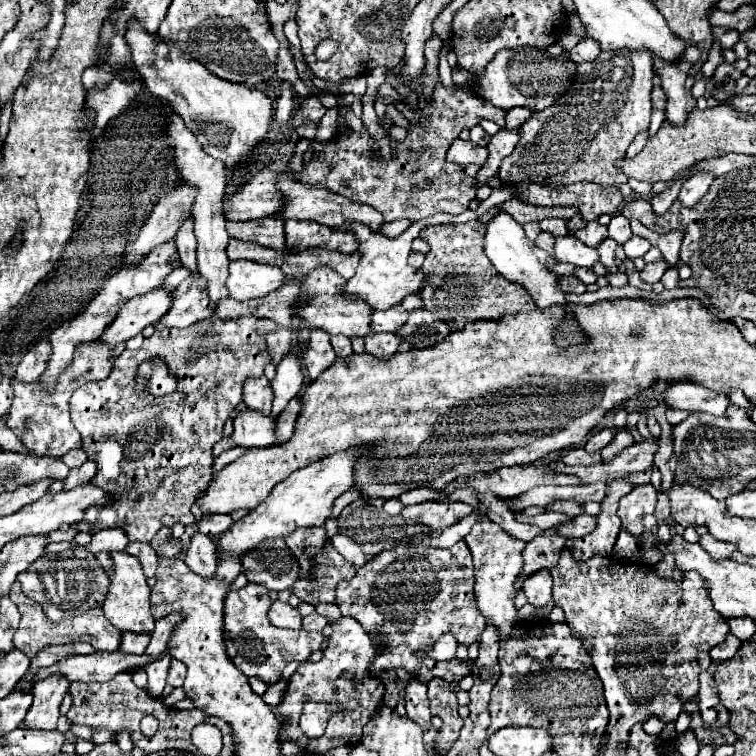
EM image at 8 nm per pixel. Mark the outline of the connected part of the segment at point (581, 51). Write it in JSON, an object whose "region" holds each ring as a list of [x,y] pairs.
{"region":[[[587,36],[587,38],[583,38],[583,40],[569,52],[569,60],[575,62],[575,64],[581,64],[581,62],[593,62],[599,54],[601,54],[599,44]]]}

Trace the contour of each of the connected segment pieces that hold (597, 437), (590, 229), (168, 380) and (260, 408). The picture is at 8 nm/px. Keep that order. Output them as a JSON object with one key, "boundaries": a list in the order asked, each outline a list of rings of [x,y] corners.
{"boundaries":[[[[605,428],[605,430],[599,430],[597,434],[593,434],[591,436],[591,440],[587,442],[587,446],[585,446],[585,450],[587,452],[599,452],[601,448],[605,448],[609,442],[613,442],[613,430],[609,430],[609,428]]],[[[587,222],[587,228],[577,230],[575,236],[589,246],[599,246],[607,238],[607,226],[601,226],[599,222]]],[[[161,360],[153,362],[143,362],[139,366],[139,378],[137,378],[137,388],[149,388],[151,394],[161,396],[173,392],[177,386],[175,376],[169,372],[169,368]]],[[[265,376],[261,378],[247,378],[243,382],[243,402],[257,412],[271,412],[271,384]]]]}

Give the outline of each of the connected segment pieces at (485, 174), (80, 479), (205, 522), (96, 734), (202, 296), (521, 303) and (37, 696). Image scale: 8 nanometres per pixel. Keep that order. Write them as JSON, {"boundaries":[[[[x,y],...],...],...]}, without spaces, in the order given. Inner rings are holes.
{"boundaries":[[[[503,128],[503,130],[499,130],[497,134],[491,136],[491,142],[487,146],[487,150],[489,150],[487,164],[481,166],[481,170],[477,174],[477,182],[479,184],[487,182],[487,178],[491,178],[491,176],[497,174],[501,160],[513,152],[513,148],[515,148],[517,142],[519,142],[519,130],[507,130],[507,128]]],[[[87,460],[83,466],[73,468],[73,470],[69,472],[69,476],[65,478],[65,490],[71,490],[71,488],[75,488],[75,486],[79,486],[79,484],[87,484],[87,482],[91,482],[91,478],[93,478],[95,474],[97,474],[97,466],[95,466],[95,462]]],[[[207,514],[203,516],[197,526],[199,526],[199,532],[201,534],[207,534],[211,538],[217,538],[221,536],[223,532],[227,532],[227,528],[231,528],[231,524],[235,524],[235,520],[231,516],[223,516],[223,514]]],[[[95,728],[95,730],[93,730],[91,742],[93,742],[95,746],[107,744],[107,742],[111,742],[111,740],[115,740],[115,734],[113,734],[113,732],[107,732],[107,730],[103,730],[103,728]]],[[[199,274],[189,276],[179,288],[175,288],[171,310],[153,326],[157,332],[165,328],[187,328],[199,320],[211,318],[215,308],[217,302],[211,302],[207,296],[207,280]]],[[[471,220],[471,222],[467,222],[467,224],[437,224],[437,226],[427,226],[427,228],[425,228],[425,230],[421,230],[421,234],[419,234],[419,236],[421,236],[421,238],[423,238],[423,240],[427,240],[427,242],[429,242],[429,246],[431,246],[431,252],[429,252],[429,254],[427,254],[427,256],[425,256],[425,262],[423,262],[423,270],[427,270],[427,272],[429,272],[429,284],[427,284],[427,288],[423,288],[423,292],[421,292],[421,300],[423,300],[423,304],[425,304],[425,308],[427,308],[427,310],[433,310],[433,312],[435,312],[435,314],[443,314],[443,316],[445,316],[445,320],[447,320],[447,322],[449,322],[449,325],[451,325],[451,327],[453,328],[453,323],[455,322],[451,322],[451,320],[466,320],[467,322],[475,322],[478,320],[499,320],[499,318],[501,318],[501,316],[513,316],[513,314],[519,314],[519,312],[521,312],[521,310],[535,310],[535,302],[533,302],[533,300],[531,300],[531,296],[529,296],[529,294],[527,294],[527,292],[525,292],[525,290],[523,290],[523,288],[521,288],[521,286],[517,286],[517,284],[511,284],[511,282],[509,282],[509,280],[507,280],[507,278],[503,278],[503,276],[499,276],[499,272],[495,272],[495,266],[493,266],[493,264],[491,264],[491,262],[489,262],[489,260],[487,260],[487,256],[485,256],[485,252],[483,252],[483,232],[485,232],[485,230],[487,230],[487,228],[485,228],[485,224],[481,224],[481,222],[479,222],[479,220]],[[459,226],[465,226],[465,242],[461,242],[461,244],[459,244],[459,248],[457,248],[457,228],[459,228]],[[449,230],[451,230],[451,232],[453,232],[453,236],[451,236],[451,238],[453,238],[453,244],[451,244],[451,246],[449,246],[449,244],[447,244],[447,242],[441,242],[441,238],[443,238],[443,236],[441,236],[441,234],[443,234],[443,232],[445,232],[445,234],[447,234],[447,236],[445,236],[445,238],[449,238]]],[[[47,676],[47,680],[39,680],[39,684],[33,686],[33,704],[25,716],[25,724],[29,728],[55,730],[59,706],[67,690],[69,680],[63,680],[63,676]]]]}

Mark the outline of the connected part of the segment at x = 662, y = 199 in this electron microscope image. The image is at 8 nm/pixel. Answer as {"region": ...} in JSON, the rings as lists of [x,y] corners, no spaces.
{"region":[[[685,176],[683,180],[679,178],[679,180],[675,180],[673,184],[671,184],[671,188],[667,188],[665,192],[661,192],[661,194],[655,194],[653,196],[653,200],[651,200],[651,204],[653,204],[653,210],[655,210],[655,214],[657,216],[661,216],[673,202],[675,202],[675,198],[677,198],[677,194],[679,194],[679,188],[683,186],[683,182],[687,180],[689,176]]]}

